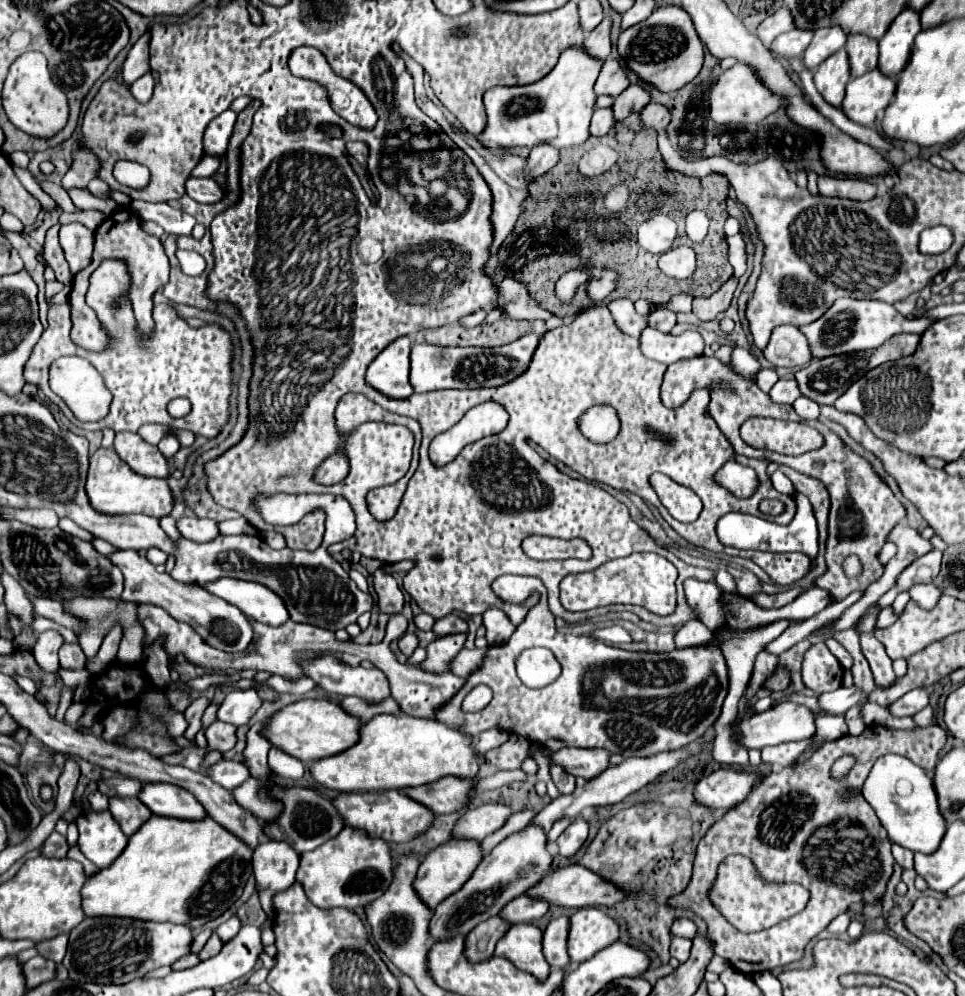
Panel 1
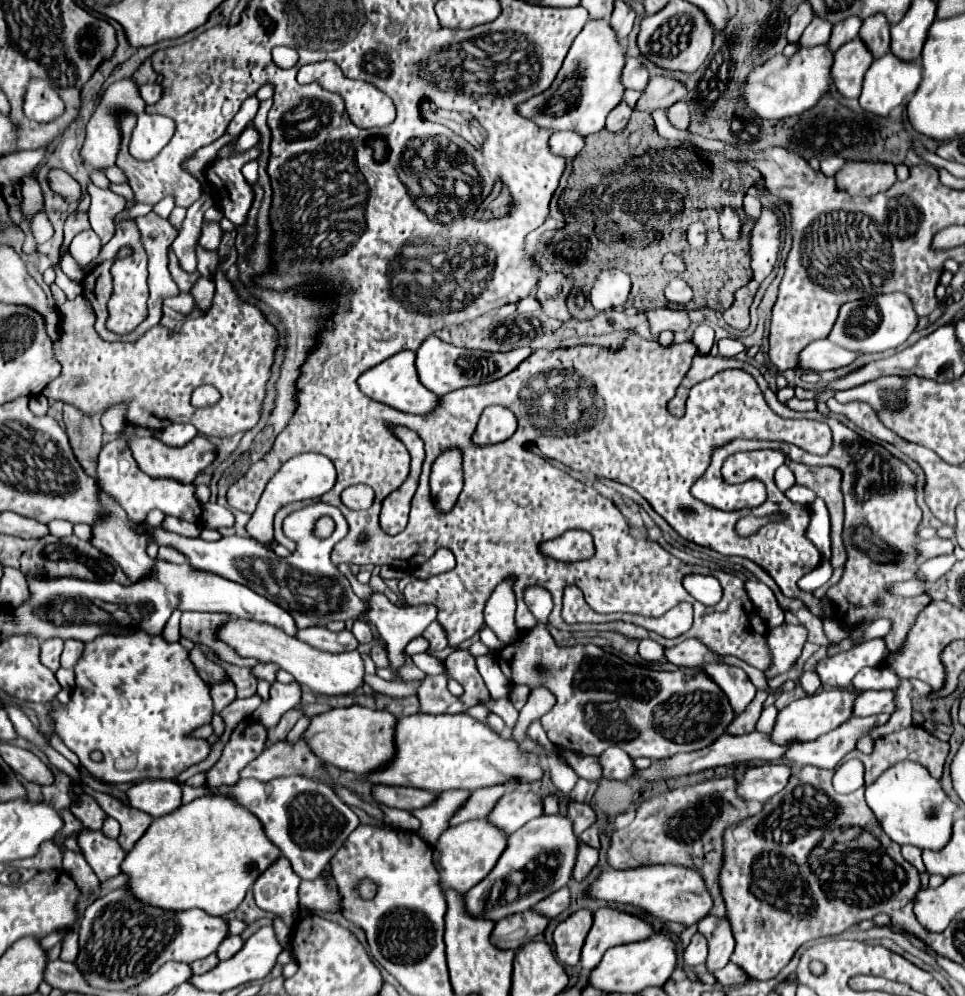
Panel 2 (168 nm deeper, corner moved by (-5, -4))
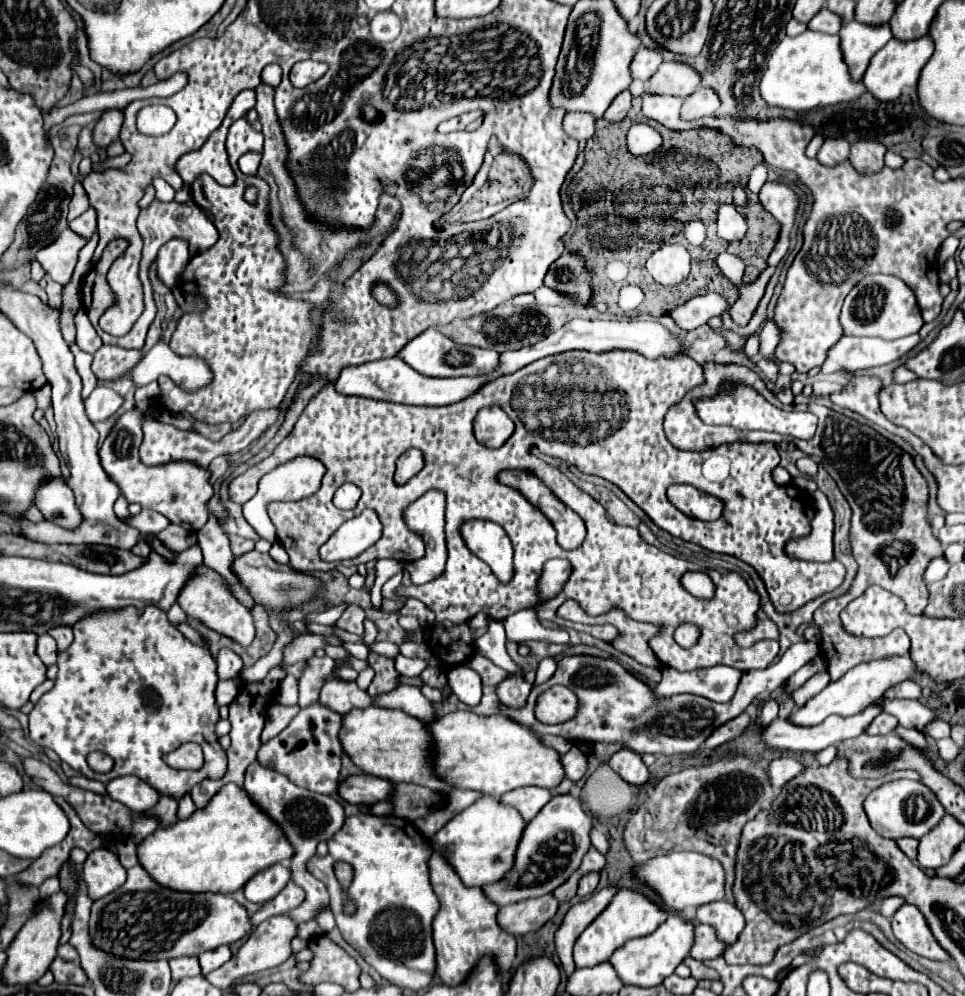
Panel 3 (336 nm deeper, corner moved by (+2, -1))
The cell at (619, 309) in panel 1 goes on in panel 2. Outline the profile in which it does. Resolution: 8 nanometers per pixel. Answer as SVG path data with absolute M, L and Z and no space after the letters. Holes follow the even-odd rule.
M646 310L646 320L648 320L648 328L652 336L658 336L664 330L684 330L688 328L690 320L686 316L686 312L676 312L676 310Z

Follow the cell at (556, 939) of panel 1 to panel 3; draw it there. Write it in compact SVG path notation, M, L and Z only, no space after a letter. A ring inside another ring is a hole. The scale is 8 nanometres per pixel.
M607 885L599 891L595 891L591 897L587 897L585 901L573 905L569 909L569 913L565 915L561 927L557 929L555 935L555 945L557 945L557 955L561 959L563 971L567 977L571 977L571 973L575 971L573 965L573 945L577 941L577 937L595 921L595 917L611 903L611 897L615 897L615 893L619 891L619 887L615 885Z

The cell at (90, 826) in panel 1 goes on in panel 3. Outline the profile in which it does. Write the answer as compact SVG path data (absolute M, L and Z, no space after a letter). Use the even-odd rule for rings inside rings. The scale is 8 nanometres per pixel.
M97 849L89 853L83 865L83 881L87 885L87 897L91 901L97 901L99 897L113 893L123 885L125 875L127 875L125 867L109 849Z

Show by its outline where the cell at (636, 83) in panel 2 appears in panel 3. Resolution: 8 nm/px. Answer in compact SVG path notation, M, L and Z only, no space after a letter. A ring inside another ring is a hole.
M639 47L637 55L633 57L633 63L631 63L631 73L633 73L633 79L641 79L641 81L647 81L657 69L659 65L663 63L663 55L659 49L647 49L647 47Z

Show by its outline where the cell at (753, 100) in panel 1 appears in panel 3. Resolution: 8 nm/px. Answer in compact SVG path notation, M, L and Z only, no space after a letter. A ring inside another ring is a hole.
M807 29L797 37L785 37L773 51L767 71L761 79L761 97L771 107L791 111L809 111L815 107L837 105L863 95L867 89L863 81L853 81L841 53L839 35L827 35Z

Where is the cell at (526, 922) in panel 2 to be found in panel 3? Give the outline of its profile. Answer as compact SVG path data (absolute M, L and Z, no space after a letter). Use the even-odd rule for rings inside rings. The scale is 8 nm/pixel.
M549 893L547 897L537 897L535 901L519 901L519 905L505 905L499 909L497 921L499 925L513 933L513 935L525 935L539 931L555 913L557 913L559 901Z

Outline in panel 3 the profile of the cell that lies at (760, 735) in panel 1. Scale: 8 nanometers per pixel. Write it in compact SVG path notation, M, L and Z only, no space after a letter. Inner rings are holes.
M909 655L903 657L887 657L887 659L875 659L875 661L863 661L859 663L855 669L849 669L839 681L829 683L819 695L815 695L805 707L797 707L791 713L791 721L797 725L817 725L819 721L823 721L829 715L841 715L841 717L849 717L855 715L859 711L863 711L867 705L871 705L873 701L877 701L891 685L897 685L899 681L907 681L913 679L919 671L915 669L913 661L909 659Z

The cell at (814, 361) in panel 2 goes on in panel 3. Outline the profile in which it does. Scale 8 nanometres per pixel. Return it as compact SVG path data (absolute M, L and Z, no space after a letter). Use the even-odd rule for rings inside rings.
M919 335L885 341L877 337L843 337L827 355L823 363L823 373L835 373L837 369L869 369L893 363L907 355L917 343L921 341Z

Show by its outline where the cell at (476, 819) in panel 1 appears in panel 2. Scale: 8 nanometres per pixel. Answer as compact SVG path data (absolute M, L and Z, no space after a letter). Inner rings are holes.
M528 790L506 792L494 810L488 814L488 822L500 828L506 836L522 828L528 820L542 814L542 798Z

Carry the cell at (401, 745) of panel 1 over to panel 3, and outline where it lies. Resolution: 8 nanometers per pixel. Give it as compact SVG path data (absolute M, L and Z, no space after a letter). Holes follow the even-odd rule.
M455 711L439 717L435 723L429 723L429 729L435 739L435 771L457 789L473 789L479 793L501 797L503 793L525 785L553 789L565 779L565 769L559 761L561 755L553 747L547 747L533 731L511 721L509 717L503 717L501 713L477 715L473 711Z

